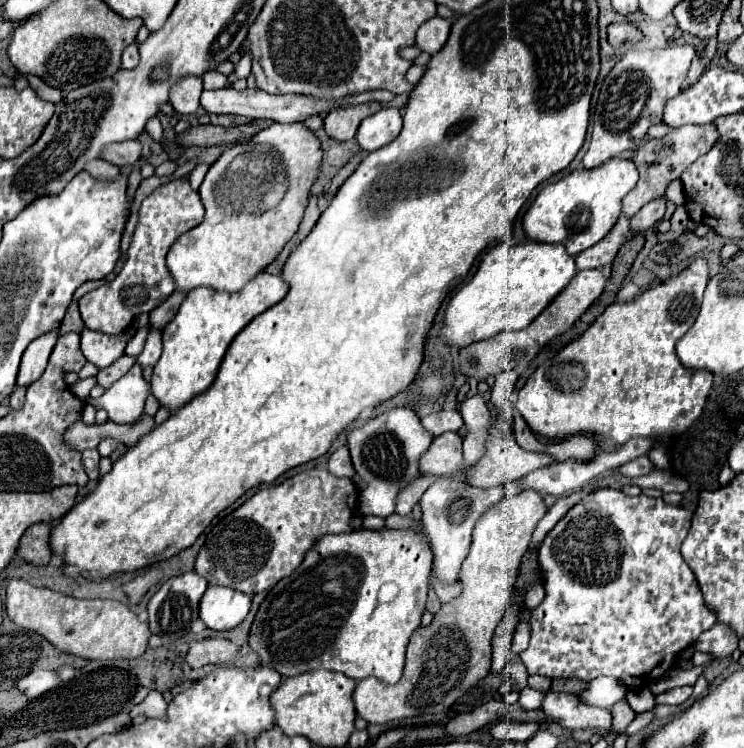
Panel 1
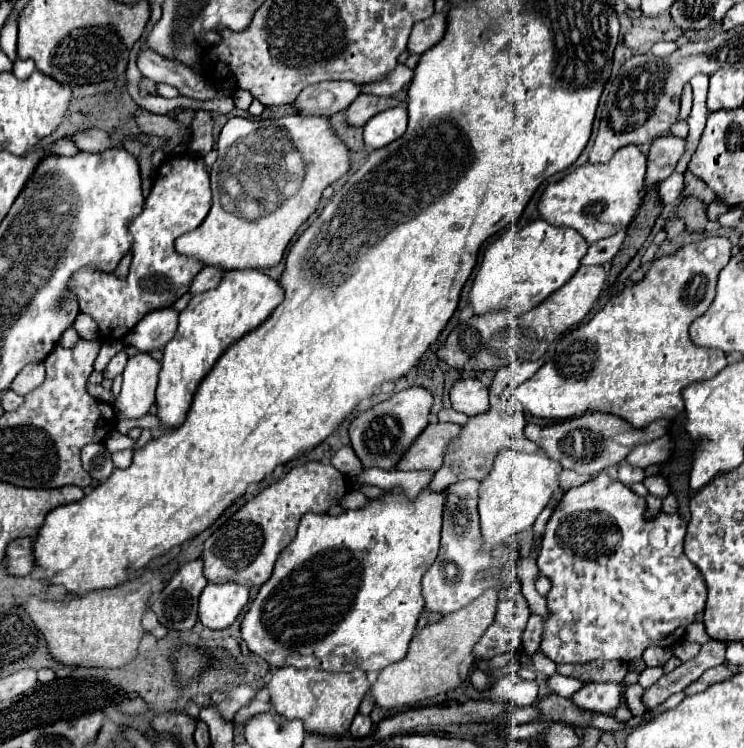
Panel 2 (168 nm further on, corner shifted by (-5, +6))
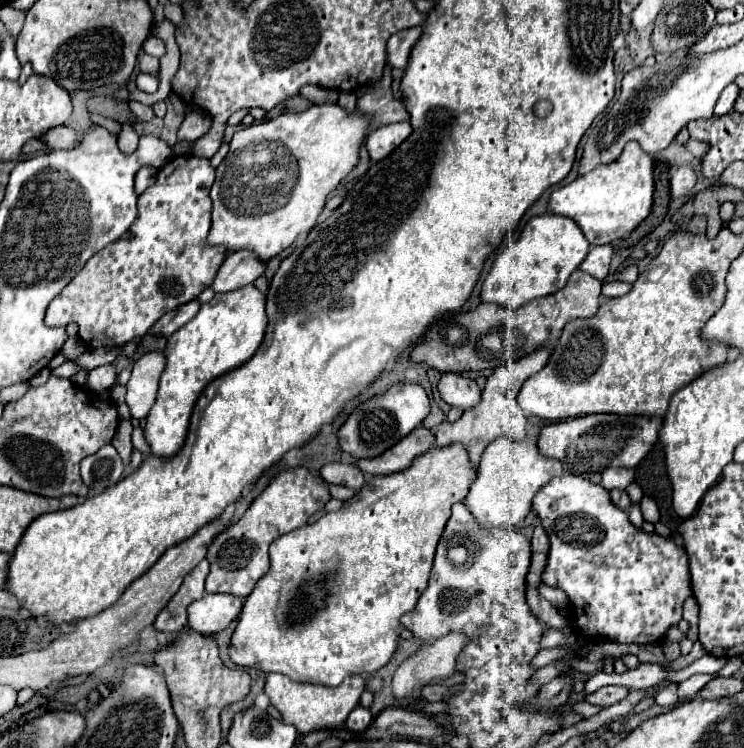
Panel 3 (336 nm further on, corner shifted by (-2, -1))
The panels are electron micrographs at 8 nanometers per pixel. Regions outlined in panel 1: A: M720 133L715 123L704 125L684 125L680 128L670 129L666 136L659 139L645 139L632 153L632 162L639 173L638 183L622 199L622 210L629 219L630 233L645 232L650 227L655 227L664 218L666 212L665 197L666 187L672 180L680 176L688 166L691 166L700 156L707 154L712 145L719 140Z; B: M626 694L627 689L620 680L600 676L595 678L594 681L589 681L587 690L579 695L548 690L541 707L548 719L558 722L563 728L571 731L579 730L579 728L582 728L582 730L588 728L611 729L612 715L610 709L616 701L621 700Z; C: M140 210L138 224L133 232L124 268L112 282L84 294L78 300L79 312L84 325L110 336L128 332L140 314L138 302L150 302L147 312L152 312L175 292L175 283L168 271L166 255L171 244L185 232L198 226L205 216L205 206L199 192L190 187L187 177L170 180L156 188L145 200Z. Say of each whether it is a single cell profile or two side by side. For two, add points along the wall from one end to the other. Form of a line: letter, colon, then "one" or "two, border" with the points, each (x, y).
A: two, border (664, 197), (658, 196), (648, 201), (629, 219)
B: two, border (579, 695), (586, 703), (609, 709)
C: one

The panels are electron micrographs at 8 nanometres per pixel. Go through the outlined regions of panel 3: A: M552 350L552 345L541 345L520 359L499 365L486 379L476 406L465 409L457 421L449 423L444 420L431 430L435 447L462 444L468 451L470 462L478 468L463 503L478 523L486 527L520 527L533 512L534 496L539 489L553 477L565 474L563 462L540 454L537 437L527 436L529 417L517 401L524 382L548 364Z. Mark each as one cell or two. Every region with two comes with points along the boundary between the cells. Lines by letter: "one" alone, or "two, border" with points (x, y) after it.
A: two, border (527, 436), (497, 436), (481, 452), (477, 466)

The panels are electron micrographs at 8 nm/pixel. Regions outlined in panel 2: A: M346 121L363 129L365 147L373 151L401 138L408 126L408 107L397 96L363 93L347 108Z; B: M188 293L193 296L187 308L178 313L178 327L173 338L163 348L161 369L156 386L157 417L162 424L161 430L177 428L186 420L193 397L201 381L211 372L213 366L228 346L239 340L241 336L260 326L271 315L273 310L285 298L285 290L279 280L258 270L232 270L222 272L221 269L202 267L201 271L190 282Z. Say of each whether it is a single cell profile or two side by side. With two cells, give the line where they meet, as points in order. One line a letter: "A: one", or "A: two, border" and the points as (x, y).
A: two, border (401, 102), (379, 111), (362, 127)
B: two, border (223, 272), (215, 286), (193, 296)

